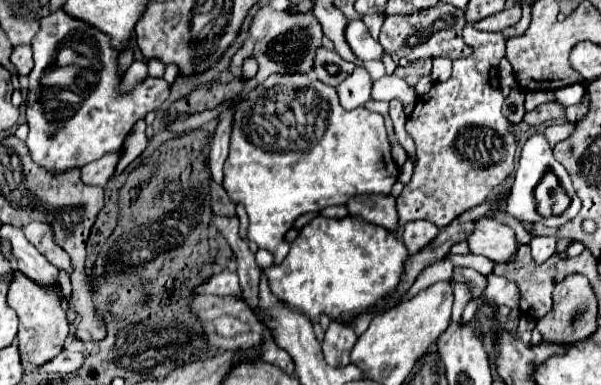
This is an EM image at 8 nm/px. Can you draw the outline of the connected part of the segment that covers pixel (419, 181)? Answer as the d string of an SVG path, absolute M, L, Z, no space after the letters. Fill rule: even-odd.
M466 25L464 41L468 47L472 47L472 55L456 59L450 79L444 83L434 83L426 95L418 97L416 109L408 117L406 131L412 135L416 143L418 163L414 167L412 181L404 187L402 195L396 201L400 229L408 221L416 219L432 221L436 227L442 229L460 213L484 203L488 199L488 193L492 193L492 189L498 187L512 173L516 141L512 123L508 123L508 119L502 115L504 95L498 83L498 63L504 57L504 43L506 43L504 35L478 31L472 25Z

